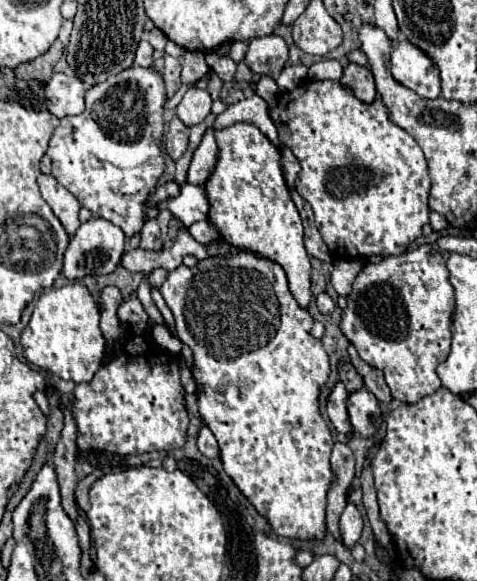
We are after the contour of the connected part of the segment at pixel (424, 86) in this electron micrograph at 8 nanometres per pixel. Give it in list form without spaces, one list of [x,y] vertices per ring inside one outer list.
[[[400,42],[392,50],[390,72],[396,82],[414,90],[422,98],[432,100],[442,92],[438,68],[434,68],[434,62],[424,52],[418,52],[418,48],[414,48],[410,42]]]

